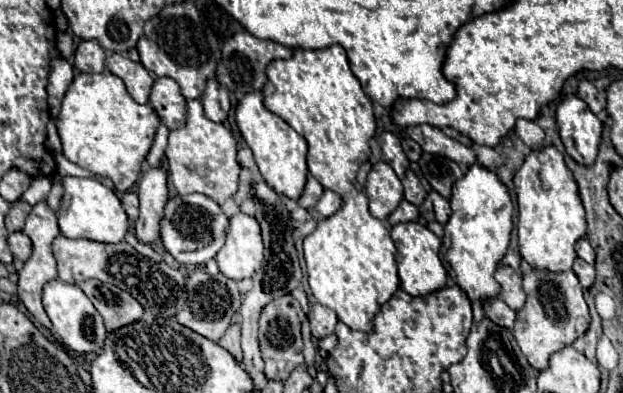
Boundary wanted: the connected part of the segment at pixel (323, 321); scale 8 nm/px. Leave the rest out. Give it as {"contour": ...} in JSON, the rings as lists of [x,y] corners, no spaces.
{"contour":[[[313,304],[311,306],[311,312],[309,312],[309,322],[311,322],[311,334],[313,338],[321,340],[329,334],[333,334],[333,328],[337,324],[337,314],[327,308],[327,306],[321,306],[321,304]]]}

